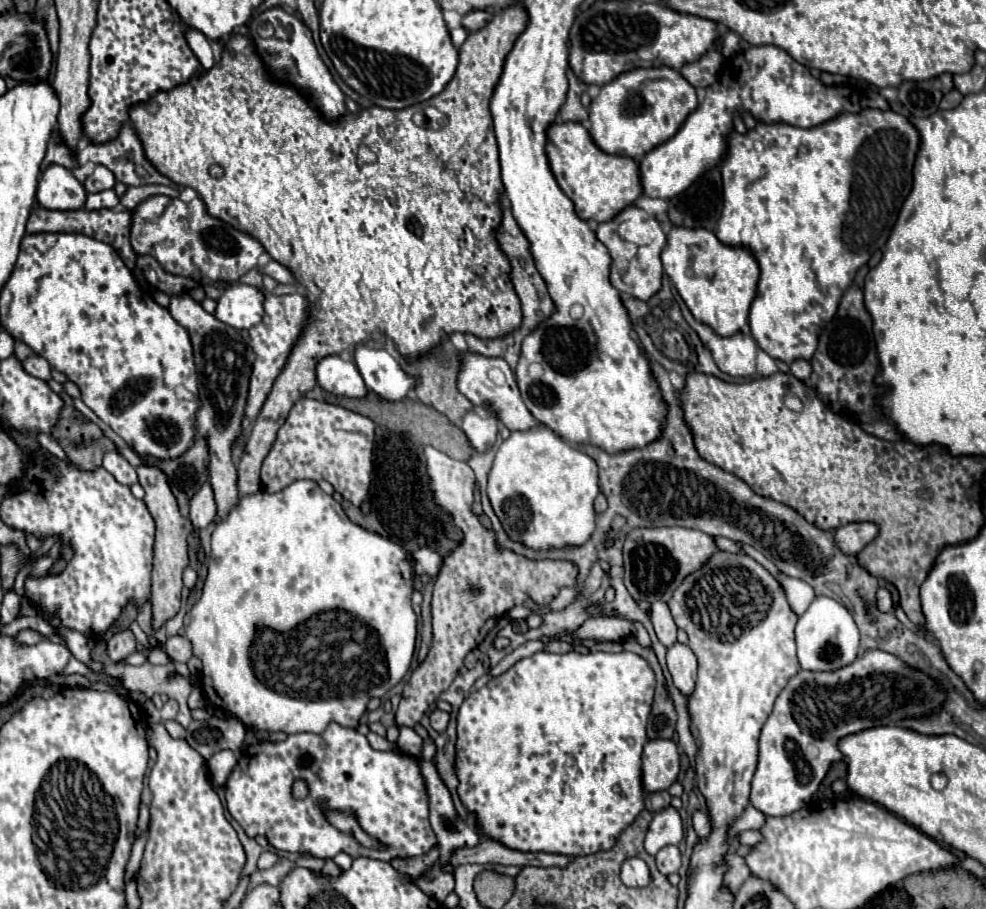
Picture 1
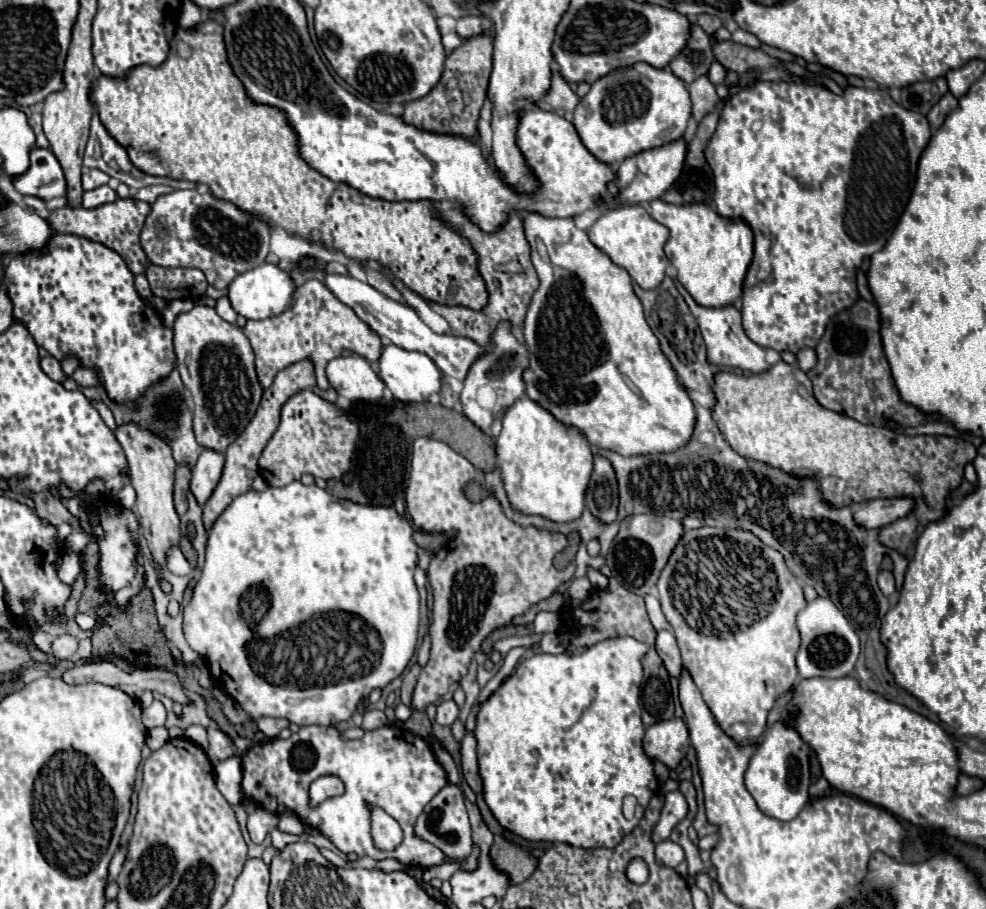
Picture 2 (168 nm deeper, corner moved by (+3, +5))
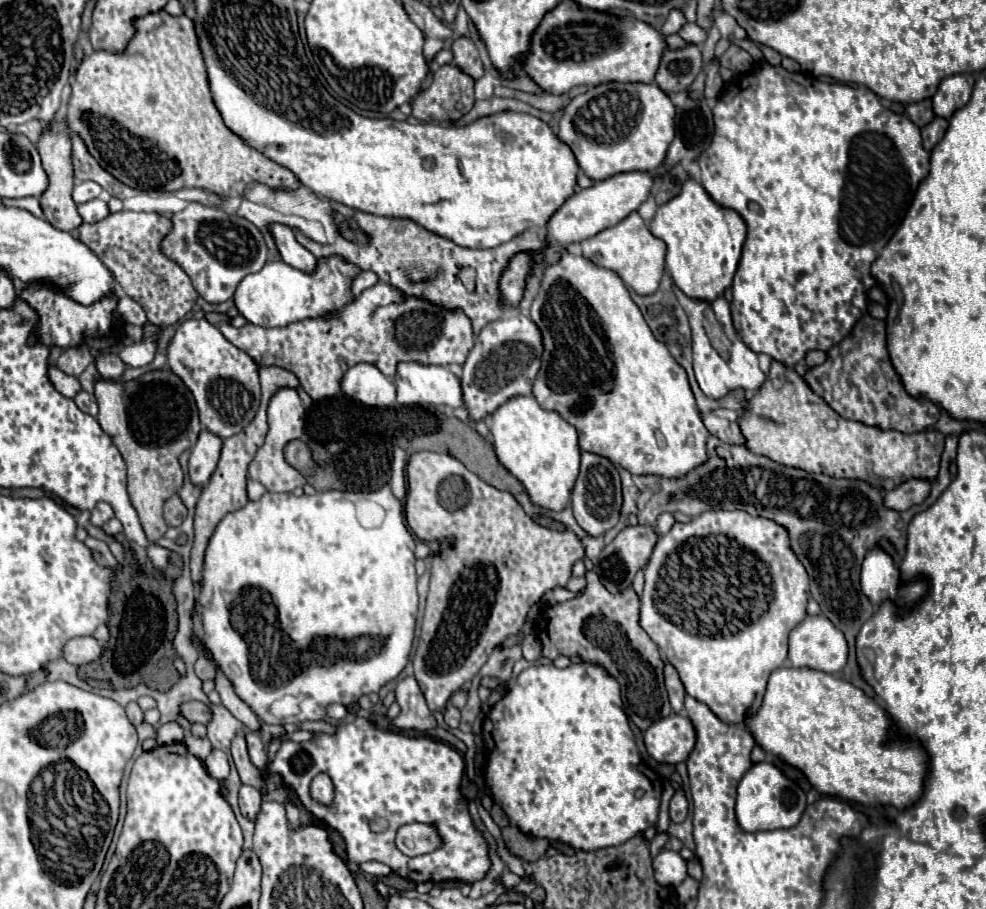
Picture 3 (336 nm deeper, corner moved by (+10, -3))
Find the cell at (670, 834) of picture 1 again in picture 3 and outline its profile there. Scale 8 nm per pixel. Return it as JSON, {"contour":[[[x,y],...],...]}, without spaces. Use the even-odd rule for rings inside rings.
{"contour":[[[678,790],[670,800],[670,820],[682,822],[688,816],[688,800],[684,790]]]}

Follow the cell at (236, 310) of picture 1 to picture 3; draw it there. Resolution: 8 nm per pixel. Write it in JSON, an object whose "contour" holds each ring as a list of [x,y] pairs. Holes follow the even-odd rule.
{"contour":[[[334,254],[318,258],[314,272],[302,272],[284,262],[266,262],[260,272],[248,274],[236,288],[234,302],[240,314],[256,326],[286,326],[306,318],[328,318],[352,300],[352,280],[362,270]]]}

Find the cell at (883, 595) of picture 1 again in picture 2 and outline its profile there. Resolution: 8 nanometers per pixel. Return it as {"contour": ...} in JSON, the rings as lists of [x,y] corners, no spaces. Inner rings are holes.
{"contour":[[[879,572],[879,588],[885,596],[893,596],[895,594],[895,580],[891,572]]]}

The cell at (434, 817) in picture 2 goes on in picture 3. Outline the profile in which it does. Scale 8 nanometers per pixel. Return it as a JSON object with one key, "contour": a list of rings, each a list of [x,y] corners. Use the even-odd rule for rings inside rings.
{"contour":[[[406,824],[398,830],[396,846],[406,856],[420,856],[440,846],[440,836],[430,824]]]}

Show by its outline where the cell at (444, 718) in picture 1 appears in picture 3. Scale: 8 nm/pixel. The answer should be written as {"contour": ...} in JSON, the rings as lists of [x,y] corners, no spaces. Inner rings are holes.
{"contour":[[[448,704],[446,710],[444,710],[444,720],[446,720],[446,724],[450,728],[458,728],[458,724],[460,724],[460,710],[454,708],[452,704]]]}

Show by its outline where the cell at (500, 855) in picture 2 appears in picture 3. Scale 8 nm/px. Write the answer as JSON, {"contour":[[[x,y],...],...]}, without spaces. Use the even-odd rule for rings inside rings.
{"contour":[[[506,826],[506,828],[502,828],[502,836],[504,836],[504,842],[508,844],[508,848],[514,854],[520,854],[526,862],[538,860],[540,856],[544,856],[544,852],[550,846],[550,840],[546,840],[546,838],[538,838],[536,840],[534,836],[520,832],[518,826]]]}

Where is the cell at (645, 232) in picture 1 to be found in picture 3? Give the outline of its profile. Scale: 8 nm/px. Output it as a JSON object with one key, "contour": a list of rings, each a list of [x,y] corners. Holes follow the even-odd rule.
{"contour":[[[638,212],[628,214],[616,226],[606,228],[600,234],[584,240],[582,252],[592,264],[616,272],[622,278],[622,282],[640,296],[650,296],[652,292],[656,292],[656,288],[662,280],[662,274],[664,274],[666,244],[662,240],[658,240],[656,236],[652,236],[652,232],[648,230],[648,226],[644,224],[644,220],[640,218]]]}

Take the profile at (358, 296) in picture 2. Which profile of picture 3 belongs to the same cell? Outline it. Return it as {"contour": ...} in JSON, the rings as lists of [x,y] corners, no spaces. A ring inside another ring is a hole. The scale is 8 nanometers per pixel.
{"contour":[[[270,224],[268,232],[274,238],[276,250],[278,250],[280,258],[286,264],[290,264],[298,270],[304,270],[304,272],[312,272],[316,268],[316,258],[302,244],[298,244],[298,240],[294,238],[294,232],[292,232],[290,226]]]}

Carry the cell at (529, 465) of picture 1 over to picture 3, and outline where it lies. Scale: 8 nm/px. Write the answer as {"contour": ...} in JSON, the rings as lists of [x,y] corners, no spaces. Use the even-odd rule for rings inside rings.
{"contour":[[[514,396],[506,400],[490,420],[490,434],[498,460],[522,482],[530,500],[548,510],[562,510],[578,476],[580,448],[576,430],[558,414],[540,408],[536,398]]]}

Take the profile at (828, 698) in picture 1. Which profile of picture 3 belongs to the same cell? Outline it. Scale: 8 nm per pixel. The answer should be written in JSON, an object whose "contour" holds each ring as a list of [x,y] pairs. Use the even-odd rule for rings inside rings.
{"contour":[[[768,762],[754,764],[742,778],[736,798],[736,820],[744,832],[792,828],[806,810],[806,794],[798,784],[788,780],[776,766]]]}

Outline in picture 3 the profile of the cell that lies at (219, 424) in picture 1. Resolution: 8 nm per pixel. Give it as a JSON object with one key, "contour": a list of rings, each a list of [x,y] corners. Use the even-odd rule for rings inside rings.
{"contour":[[[188,318],[180,322],[168,344],[168,366],[194,394],[204,428],[210,428],[218,436],[228,438],[254,420],[262,396],[258,364],[246,352],[230,344],[208,320]]]}

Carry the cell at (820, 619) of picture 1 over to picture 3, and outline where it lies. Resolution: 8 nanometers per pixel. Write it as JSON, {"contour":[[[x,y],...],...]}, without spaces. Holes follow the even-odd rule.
{"contour":[[[806,616],[792,632],[790,632],[790,662],[794,668],[814,668],[828,674],[840,672],[848,660],[848,644],[844,634],[826,618],[826,616]]]}

